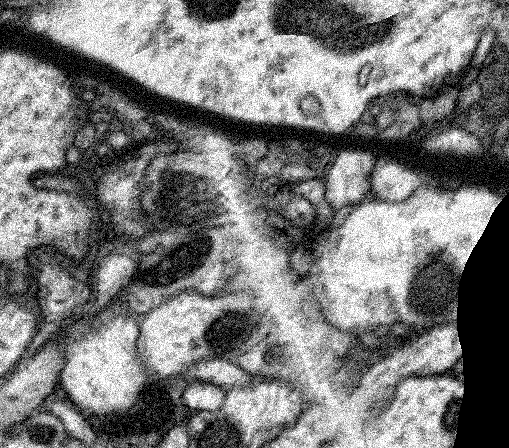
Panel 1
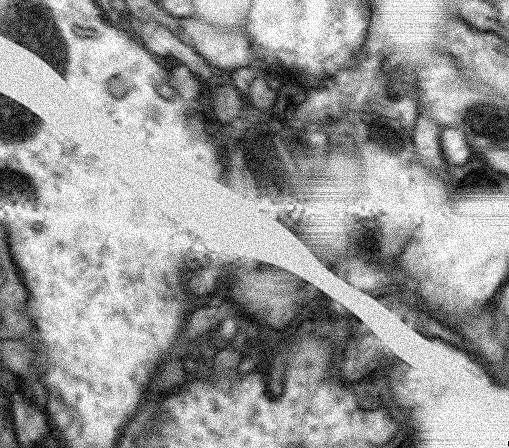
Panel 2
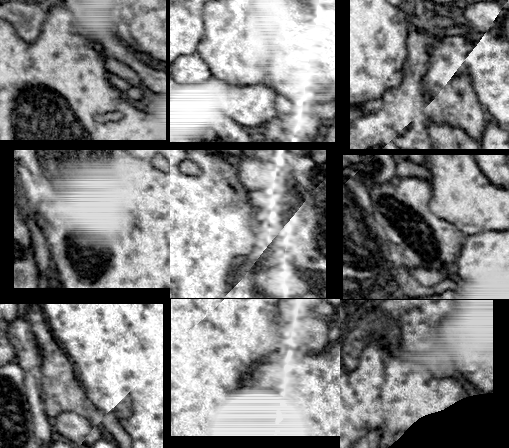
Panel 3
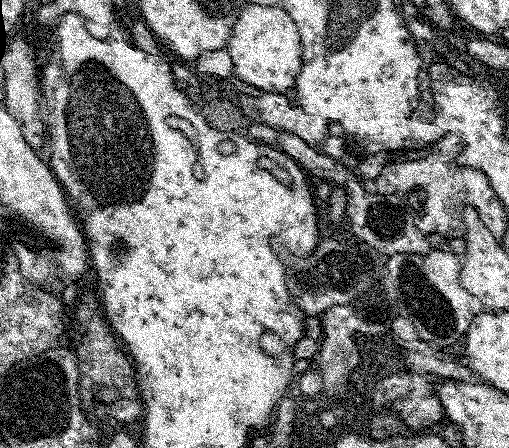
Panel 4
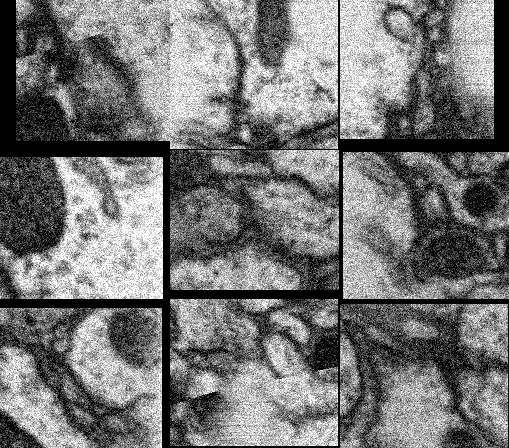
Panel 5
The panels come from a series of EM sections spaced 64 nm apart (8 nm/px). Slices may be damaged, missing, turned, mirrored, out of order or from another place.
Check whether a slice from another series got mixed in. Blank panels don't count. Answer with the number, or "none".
none

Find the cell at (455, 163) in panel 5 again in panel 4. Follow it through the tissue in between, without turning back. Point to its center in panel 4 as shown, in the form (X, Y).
(369, 169)

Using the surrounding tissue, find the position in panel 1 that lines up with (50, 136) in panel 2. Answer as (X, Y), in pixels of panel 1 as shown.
(299, 49)

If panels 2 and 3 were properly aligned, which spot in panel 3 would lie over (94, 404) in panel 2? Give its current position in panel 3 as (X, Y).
(188, 420)

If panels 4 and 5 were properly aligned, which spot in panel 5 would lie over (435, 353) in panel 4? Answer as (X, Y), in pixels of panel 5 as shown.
(239, 155)

